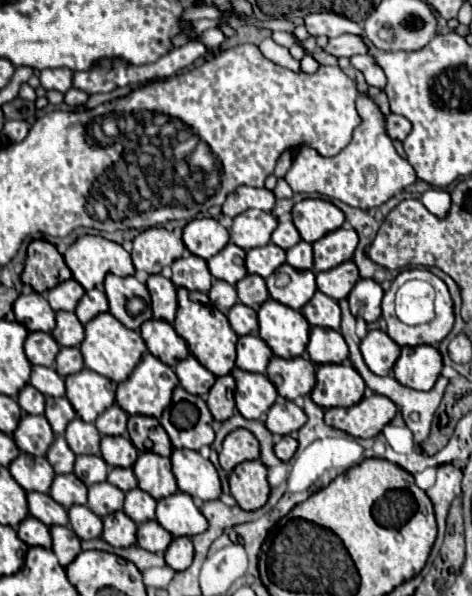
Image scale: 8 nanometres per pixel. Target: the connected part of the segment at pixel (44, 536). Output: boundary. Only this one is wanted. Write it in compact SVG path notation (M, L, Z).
M28 516L20 528L18 528L18 536L22 542L26 542L28 546L42 546L42 548L50 548L52 546L52 536L50 536L50 528L46 524L42 524L38 518Z

